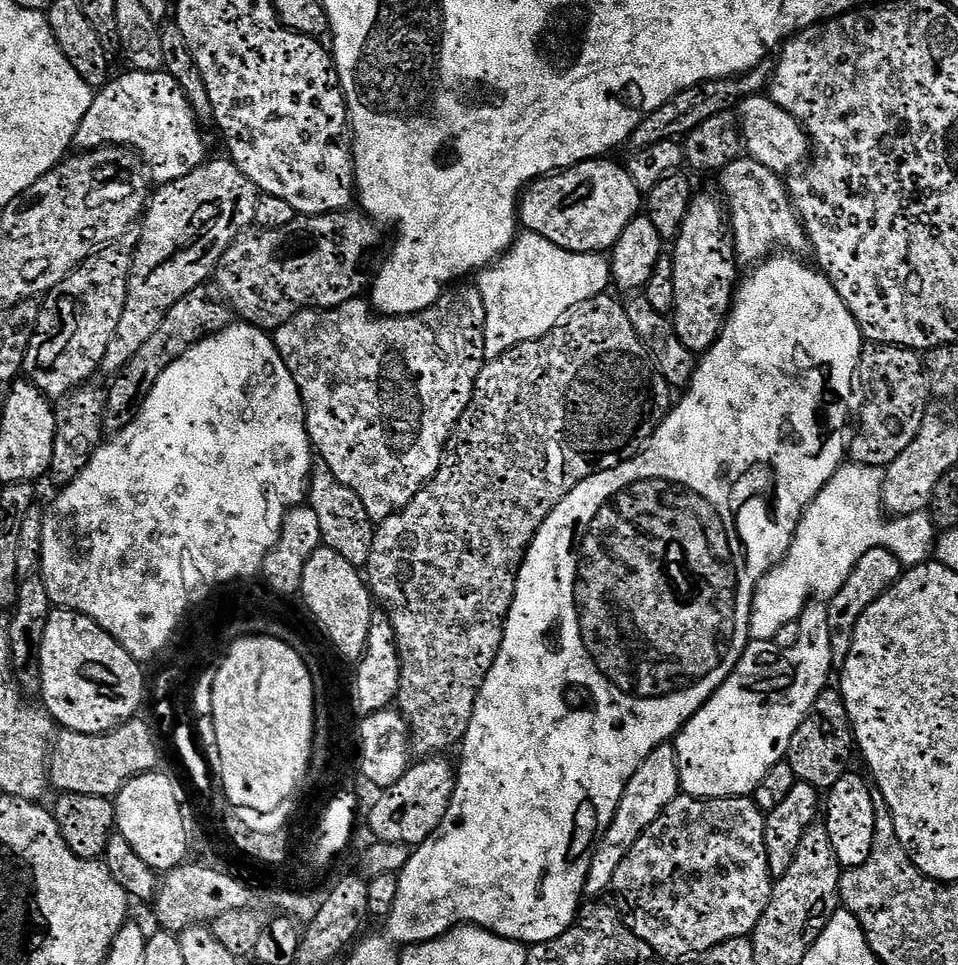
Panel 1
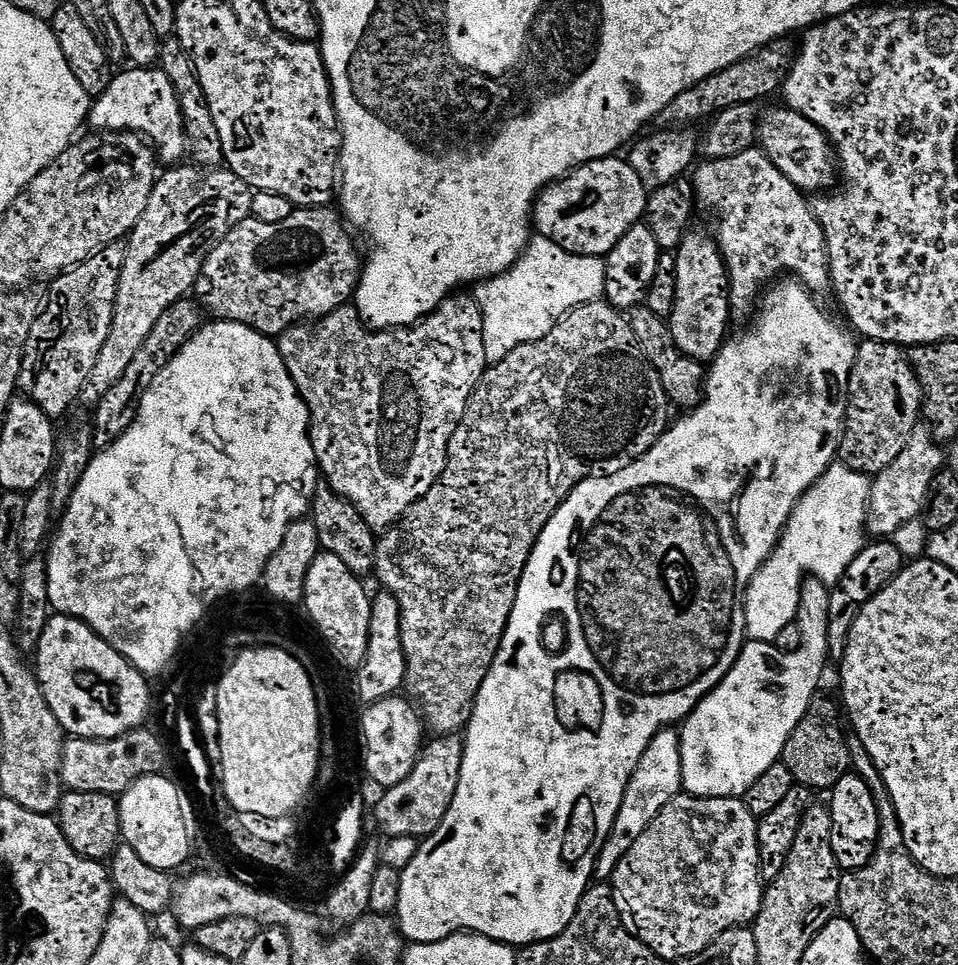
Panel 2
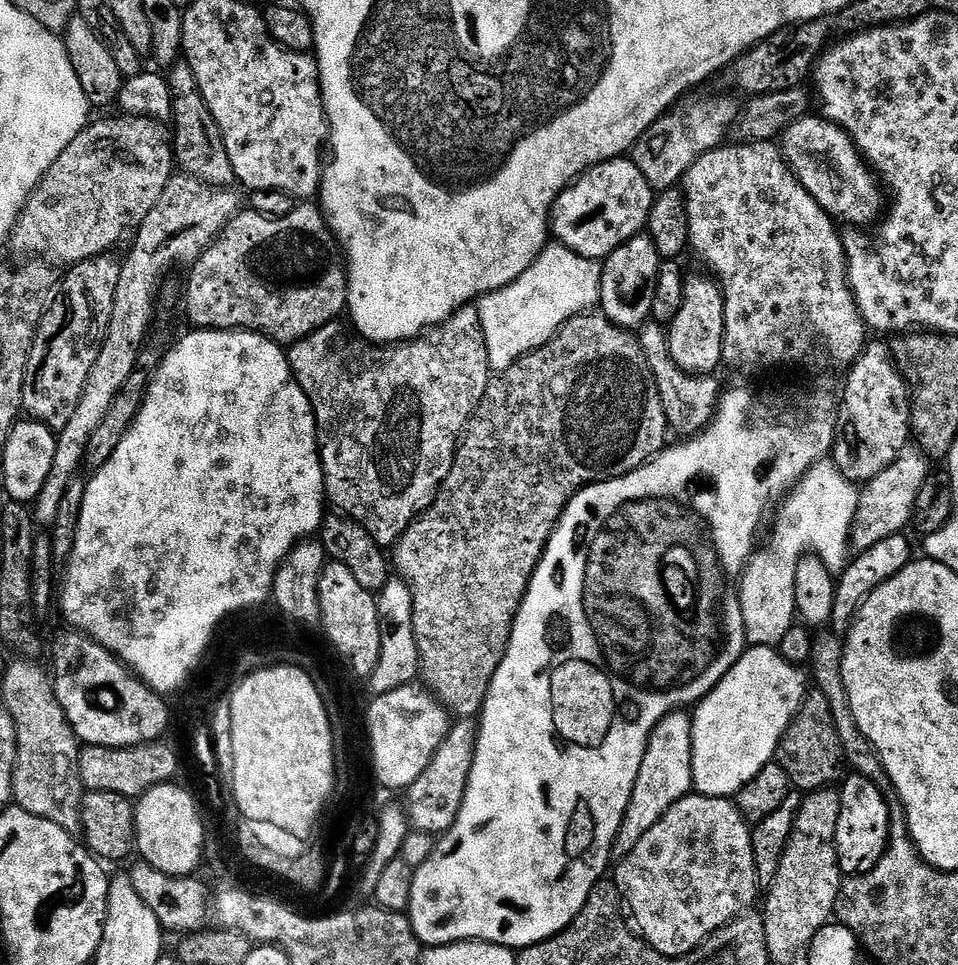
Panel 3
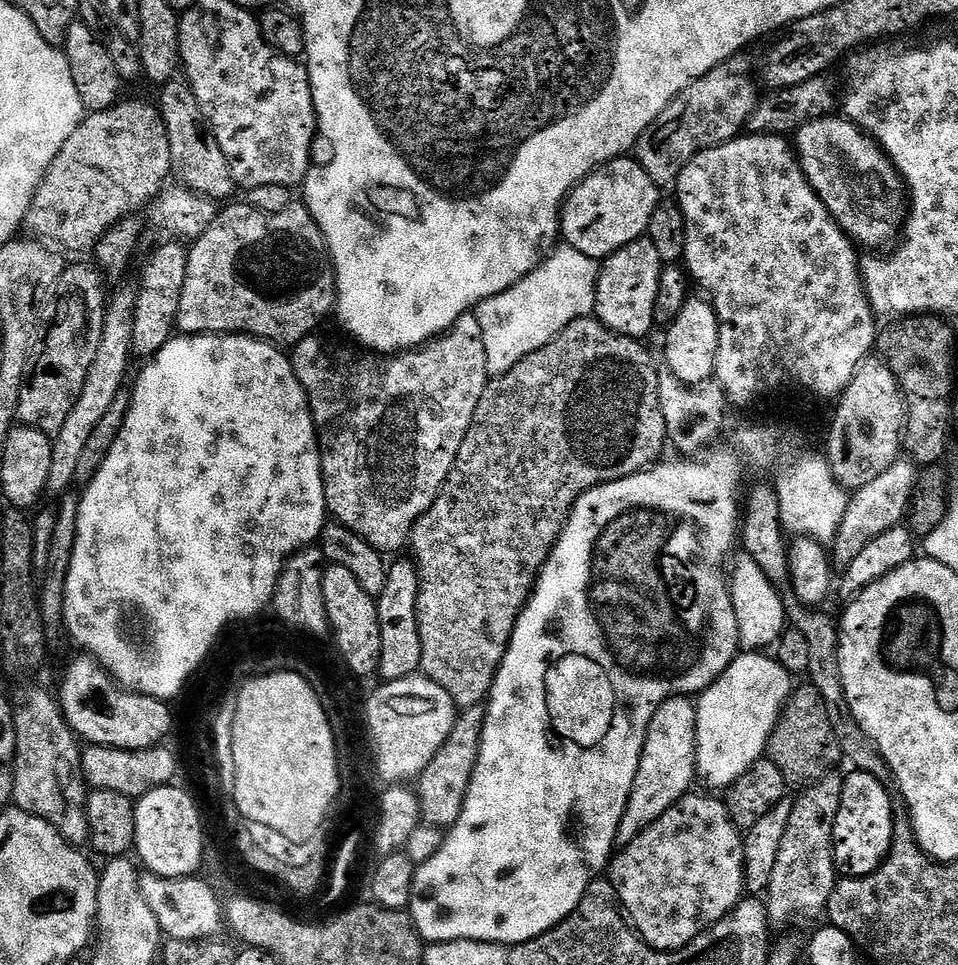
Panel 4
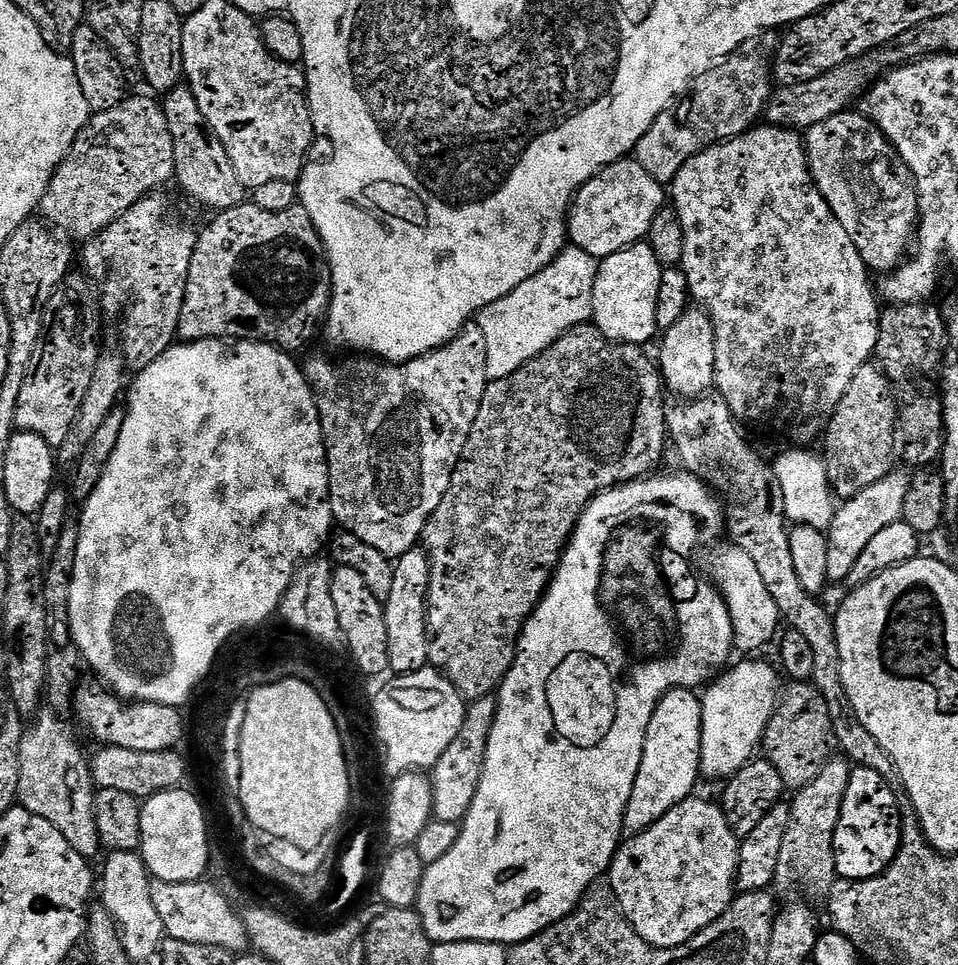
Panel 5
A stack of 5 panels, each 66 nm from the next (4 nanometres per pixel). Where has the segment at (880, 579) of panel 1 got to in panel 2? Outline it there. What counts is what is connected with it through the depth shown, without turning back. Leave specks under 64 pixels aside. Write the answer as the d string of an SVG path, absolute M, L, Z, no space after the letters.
M876 538L873 541L873 544L872 541L865 543L863 550L854 558L854 562L851 562L839 585L832 588L828 654L836 662L844 659L846 646L850 638L850 629L852 629L852 621L858 618L862 606L866 606L866 602L870 602L870 598L878 595L906 566L906 559L891 539Z

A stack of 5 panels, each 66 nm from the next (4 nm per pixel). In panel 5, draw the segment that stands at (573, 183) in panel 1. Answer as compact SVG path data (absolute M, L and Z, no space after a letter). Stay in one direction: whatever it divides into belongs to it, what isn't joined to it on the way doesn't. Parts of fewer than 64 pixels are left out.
M635 159L615 161L594 179L581 184L579 192L575 193L566 216L567 239L586 254L597 258L618 254L647 237L650 222L654 222L665 204L665 189L650 178Z

